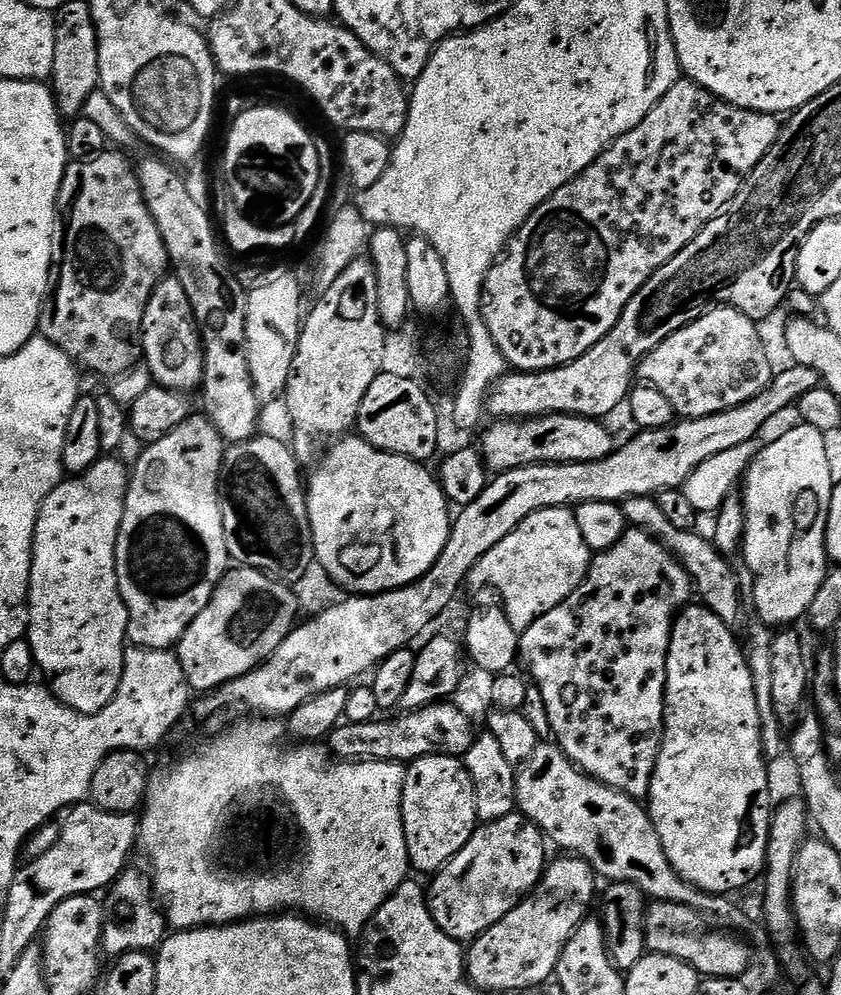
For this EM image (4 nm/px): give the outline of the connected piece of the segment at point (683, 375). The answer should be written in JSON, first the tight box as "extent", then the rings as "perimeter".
{"extent":[638,307,774,419],"perimeter":[[[709,307],[694,322],[670,334],[670,338],[663,340],[653,352],[644,356],[638,369],[639,379],[662,390],[662,394],[666,394],[666,398],[670,398],[670,402],[676,407],[677,417],[680,418],[700,419],[742,406],[756,395],[762,394],[774,375],[774,367],[768,361],[768,352],[764,349],[764,340],[756,328],[759,328],[757,321],[746,318],[746,314],[736,308]]]}

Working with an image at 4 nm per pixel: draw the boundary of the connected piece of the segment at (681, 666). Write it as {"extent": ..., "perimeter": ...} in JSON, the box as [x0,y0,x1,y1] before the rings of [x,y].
{"extent":[646,606,774,894],"perimeter":[[[689,606],[676,617],[672,624],[672,637],[668,647],[666,662],[666,690],[664,691],[664,741],[658,754],[658,762],[654,766],[654,774],[650,782],[650,790],[646,797],[648,816],[658,830],[658,842],[662,842],[662,850],[666,850],[666,858],[670,866],[674,866],[677,874],[688,884],[701,888],[704,892],[717,894],[736,894],[752,879],[759,877],[764,871],[764,859],[768,849],[768,835],[772,825],[774,805],[770,798],[767,781],[768,763],[765,759],[762,744],[762,722],[759,720],[758,701],[755,698],[754,681],[745,649],[736,641],[736,636],[729,625],[722,622],[712,611],[703,606]]]}

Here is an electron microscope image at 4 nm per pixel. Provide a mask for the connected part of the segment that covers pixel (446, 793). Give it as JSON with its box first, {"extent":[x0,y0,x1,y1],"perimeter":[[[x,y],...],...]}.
{"extent":[402,756,476,874],"perimeter":[[[426,756],[413,760],[404,773],[402,790],[402,826],[406,834],[408,863],[413,869],[427,874],[435,874],[444,868],[466,842],[476,833],[476,803],[474,802],[474,782],[466,770],[463,759],[454,756]]]}

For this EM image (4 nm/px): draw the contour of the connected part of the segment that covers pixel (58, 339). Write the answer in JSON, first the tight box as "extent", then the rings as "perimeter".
{"extent":[39,150,170,378],"perimeter":[[[109,150],[103,152],[98,158],[94,158],[90,162],[82,162],[81,160],[69,163],[68,169],[64,171],[64,181],[60,187],[60,198],[58,201],[58,212],[62,217],[62,240],[64,236],[64,257],[58,260],[58,279],[54,284],[54,291],[51,293],[50,299],[45,303],[44,310],[40,314],[39,335],[44,336],[50,342],[54,342],[54,346],[58,346],[58,350],[62,350],[68,357],[73,360],[85,373],[97,372],[100,376],[108,376],[107,378],[115,378],[128,372],[138,364],[138,337],[141,335],[140,327],[144,321],[146,314],[146,306],[150,302],[150,298],[154,294],[154,290],[160,285],[161,280],[165,279],[166,273],[169,271],[170,261],[168,259],[168,251],[164,245],[162,234],[158,230],[158,226],[154,222],[154,218],[150,214],[148,204],[144,201],[144,195],[140,189],[140,183],[136,177],[136,169],[133,161],[128,161],[124,156],[125,153],[120,150]]]}

